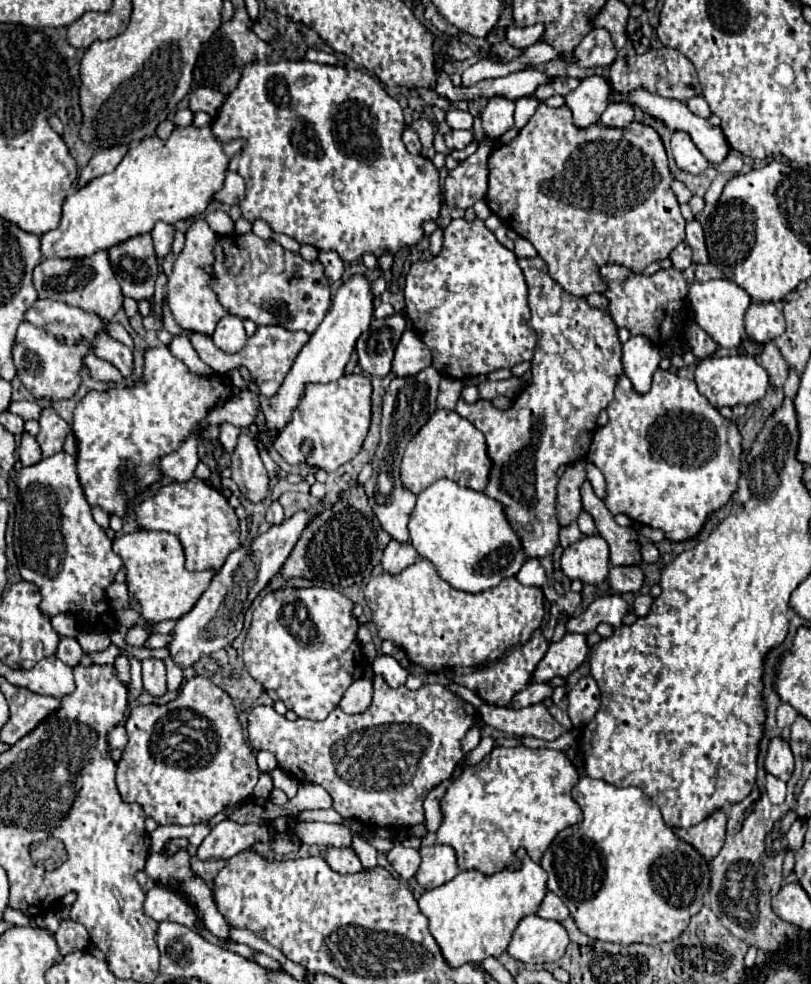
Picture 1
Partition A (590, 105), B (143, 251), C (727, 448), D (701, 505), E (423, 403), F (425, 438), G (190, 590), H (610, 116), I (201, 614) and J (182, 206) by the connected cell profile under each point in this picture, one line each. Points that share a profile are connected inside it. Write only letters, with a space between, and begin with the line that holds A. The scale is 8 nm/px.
A
B
C D
E
F
G
H
I
J

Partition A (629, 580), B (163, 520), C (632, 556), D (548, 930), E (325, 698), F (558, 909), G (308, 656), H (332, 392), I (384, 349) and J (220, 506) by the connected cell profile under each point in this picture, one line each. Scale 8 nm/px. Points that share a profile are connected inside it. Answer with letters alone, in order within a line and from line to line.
A
B J
C
D
E G
F
H
I

